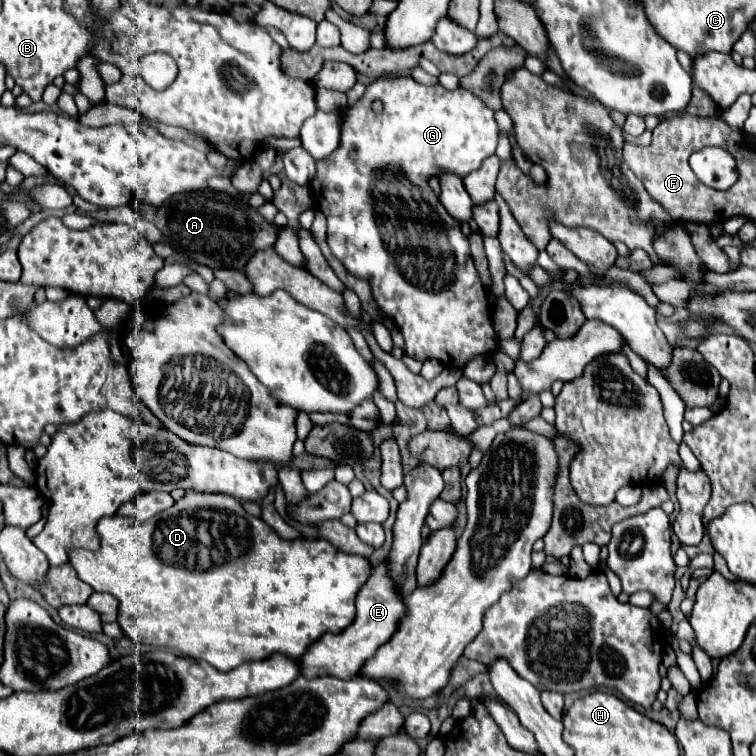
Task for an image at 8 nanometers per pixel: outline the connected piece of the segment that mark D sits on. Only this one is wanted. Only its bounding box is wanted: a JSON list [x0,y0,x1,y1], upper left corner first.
[68,490,370,672]

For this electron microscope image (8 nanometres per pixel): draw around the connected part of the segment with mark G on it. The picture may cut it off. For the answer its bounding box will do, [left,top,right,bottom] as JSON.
[310,76,498,368]

